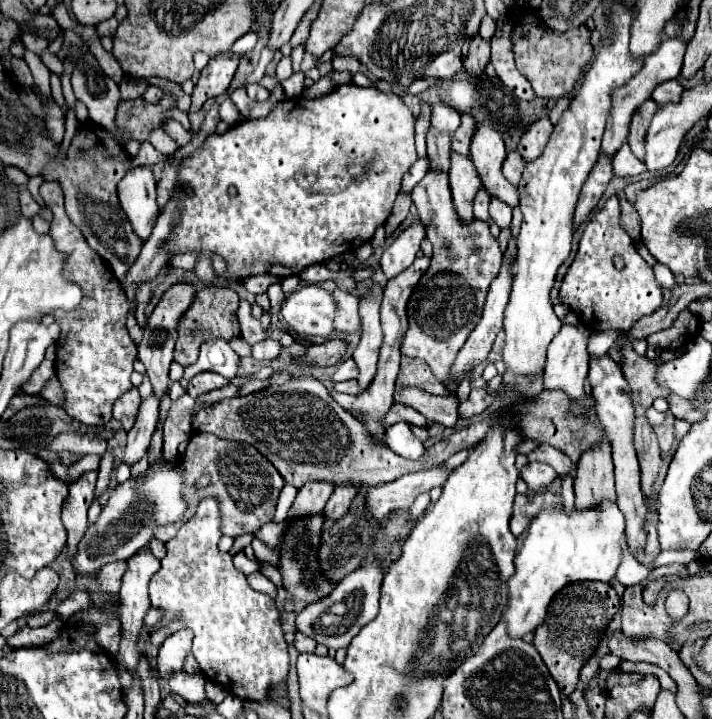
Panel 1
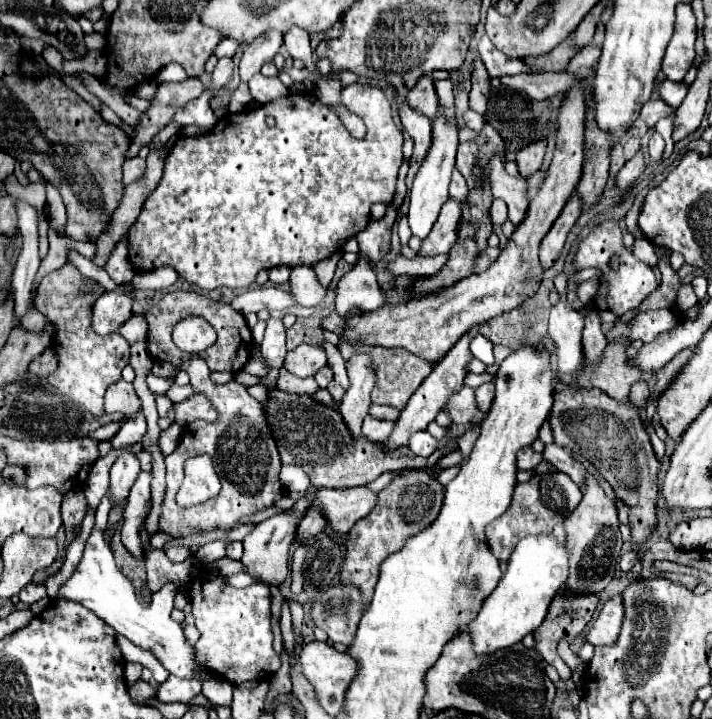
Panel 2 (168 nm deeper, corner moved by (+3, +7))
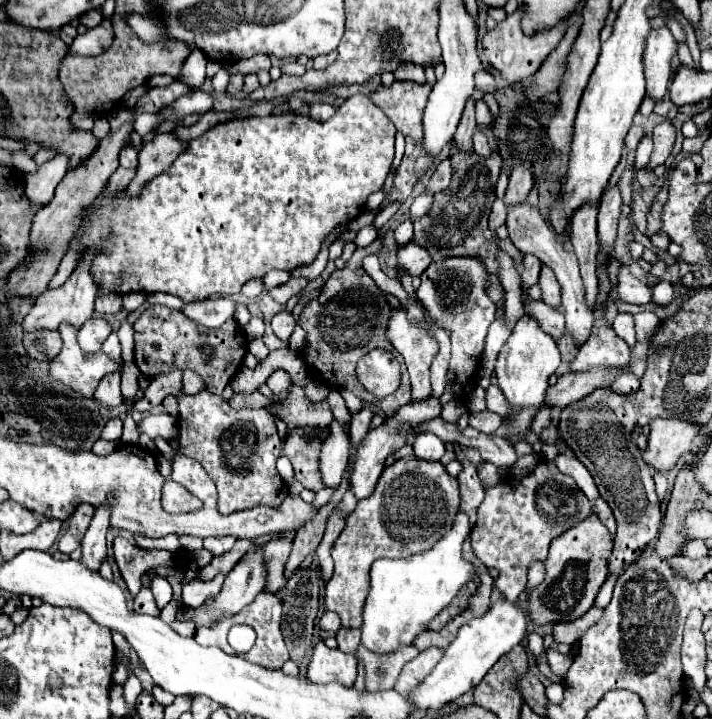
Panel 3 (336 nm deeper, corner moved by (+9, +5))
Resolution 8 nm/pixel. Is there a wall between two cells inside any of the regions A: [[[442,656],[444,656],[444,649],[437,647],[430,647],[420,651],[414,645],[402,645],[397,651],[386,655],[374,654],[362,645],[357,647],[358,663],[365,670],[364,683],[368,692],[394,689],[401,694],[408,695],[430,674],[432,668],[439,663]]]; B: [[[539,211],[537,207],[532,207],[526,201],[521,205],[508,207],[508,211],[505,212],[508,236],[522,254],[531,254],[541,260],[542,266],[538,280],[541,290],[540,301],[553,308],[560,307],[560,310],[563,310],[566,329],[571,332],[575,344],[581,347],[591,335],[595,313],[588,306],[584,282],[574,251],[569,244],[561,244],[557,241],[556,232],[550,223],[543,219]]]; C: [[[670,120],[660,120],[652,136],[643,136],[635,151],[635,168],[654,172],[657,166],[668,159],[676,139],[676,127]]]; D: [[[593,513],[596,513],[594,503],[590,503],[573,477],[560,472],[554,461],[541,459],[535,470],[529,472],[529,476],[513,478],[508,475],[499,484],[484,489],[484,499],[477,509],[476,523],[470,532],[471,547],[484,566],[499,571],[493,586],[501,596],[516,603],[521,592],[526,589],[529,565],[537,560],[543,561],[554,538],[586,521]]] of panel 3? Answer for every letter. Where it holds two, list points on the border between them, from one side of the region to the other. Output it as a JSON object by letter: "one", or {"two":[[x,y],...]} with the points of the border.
{"A":{"two":[[420,652],[401,668],[394,681],[394,688]]},"B":{"two":[[542,263],[553,272],[556,278],[560,289],[560,306]]},"C":{"two":[[652,136],[652,151],[648,162],[642,169]]},"D":"one"}

